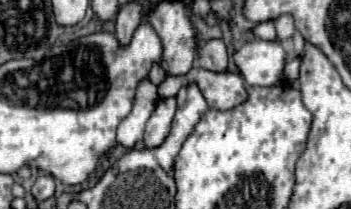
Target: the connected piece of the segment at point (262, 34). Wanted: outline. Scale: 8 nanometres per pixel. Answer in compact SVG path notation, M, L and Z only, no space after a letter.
M272 22L256 24L256 26L252 28L252 34L258 36L258 38L262 38L262 40L274 40L274 38L276 38L276 32L274 32L274 28L272 28Z

